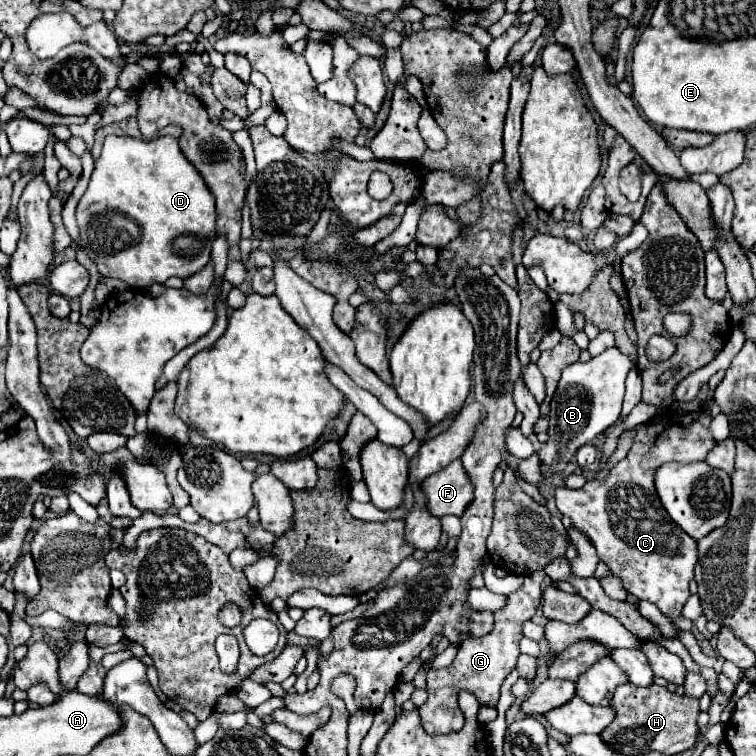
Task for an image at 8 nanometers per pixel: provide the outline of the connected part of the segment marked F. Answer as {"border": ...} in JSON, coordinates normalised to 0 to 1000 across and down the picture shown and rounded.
{"border":[[[598,610],[582,626],[563,631],[556,647],[563,657],[563,673],[574,684],[608,684],[616,668],[624,663],[624,639],[619,636],[608,610]]]}

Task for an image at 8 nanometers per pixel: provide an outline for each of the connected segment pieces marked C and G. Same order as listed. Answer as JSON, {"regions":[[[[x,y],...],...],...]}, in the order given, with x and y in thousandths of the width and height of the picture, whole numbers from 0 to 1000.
{"regions":[[[[929,544],[899,549],[899,552],[881,546],[876,557],[857,560],[852,562],[854,567],[844,570],[831,602],[817,615],[810,618],[799,639],[780,636],[770,647],[730,644],[730,655],[738,676],[751,681],[757,687],[757,694],[780,710],[780,716],[791,729],[791,737],[810,753],[812,761],[817,761],[825,769],[828,782],[841,787],[844,792],[854,792],[865,798],[886,819],[897,819],[902,813],[902,803],[913,790],[910,771],[918,763],[918,750],[923,742],[923,721],[889,687],[884,687],[881,673],[876,673],[876,665],[865,647],[865,623],[884,610],[899,610],[899,612],[931,610],[934,599],[944,591],[944,581],[937,570],[939,557],[942,552]]],[[[712,754],[700,758],[693,766],[693,774],[675,784],[669,790],[669,803],[653,808],[653,829],[646,840],[640,843],[624,843],[614,845],[606,853],[606,866],[593,880],[590,885],[569,885],[566,898],[563,898],[563,917],[566,927],[556,935],[556,948],[561,967],[566,972],[587,972],[587,970],[603,970],[614,959],[614,946],[606,935],[606,914],[619,911],[630,919],[630,925],[638,933],[656,933],[661,909],[667,898],[683,885],[683,874],[688,869],[688,845],[690,840],[690,827],[706,816],[714,800],[717,790],[717,770],[722,758],[720,754]]]]}

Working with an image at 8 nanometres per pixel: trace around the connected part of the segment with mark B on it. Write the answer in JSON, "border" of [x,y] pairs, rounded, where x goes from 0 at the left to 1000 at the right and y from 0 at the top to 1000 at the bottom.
{"border":[[[802,462],[799,467],[783,472],[778,480],[757,480],[743,491],[741,509],[728,533],[728,567],[725,586],[712,597],[712,604],[730,623],[743,626],[743,612],[754,610],[754,604],[775,586],[786,583],[796,570],[815,560],[823,544],[825,528],[825,504],[831,491],[836,488],[833,475],[820,467],[820,462]]]}

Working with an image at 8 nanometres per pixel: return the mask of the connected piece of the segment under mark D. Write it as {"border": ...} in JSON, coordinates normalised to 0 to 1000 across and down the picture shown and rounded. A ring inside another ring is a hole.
{"border":[[[143,179],[132,208],[127,210],[116,250],[103,266],[101,292],[106,303],[106,324],[127,348],[130,358],[140,366],[156,366],[175,382],[193,382],[201,374],[217,374],[225,366],[257,364],[278,345],[278,321],[286,311],[286,276],[283,261],[270,247],[267,234],[254,216],[241,205],[235,187],[212,181],[201,187]],[[161,282],[175,290],[185,303],[151,303],[146,287]]]}

